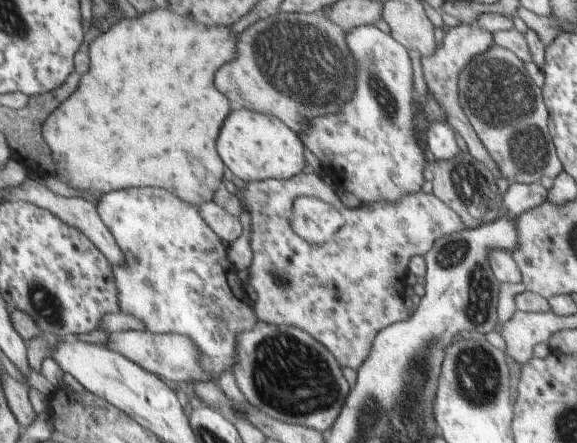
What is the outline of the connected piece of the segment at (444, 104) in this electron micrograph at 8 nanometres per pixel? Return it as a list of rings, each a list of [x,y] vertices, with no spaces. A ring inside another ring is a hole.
[[[459,23],[457,26],[447,27],[446,30],[440,33],[437,39],[435,39],[435,44],[436,47],[429,56],[420,58],[422,77],[430,93],[430,97],[433,98],[440,109],[444,111],[444,122],[450,126],[453,132],[457,132],[457,134],[463,138],[468,153],[472,154],[473,158],[480,159],[481,162],[484,162],[485,166],[488,166],[489,170],[492,170],[493,174],[498,174],[499,177],[500,172],[496,163],[492,161],[485,152],[483,145],[476,137],[473,127],[469,124],[466,114],[459,106],[456,87],[459,71],[465,64],[474,56],[483,54],[483,52],[493,44],[491,35],[477,27],[474,23],[473,26]]]

